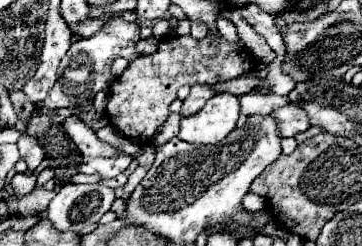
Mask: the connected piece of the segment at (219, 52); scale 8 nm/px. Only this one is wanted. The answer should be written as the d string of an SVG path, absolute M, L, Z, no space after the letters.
M207 35L205 39L169 37L159 43L159 51L153 55L141 55L129 63L129 67L111 83L107 115L111 123L123 133L123 137L145 143L155 137L157 129L169 117L169 105L177 97L177 89L183 85L215 85L219 81L229 81L251 73L255 69L255 59L247 51L245 43L237 39L235 43L225 41L221 35Z

